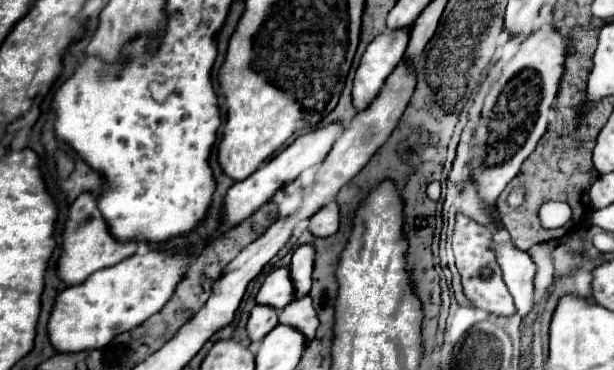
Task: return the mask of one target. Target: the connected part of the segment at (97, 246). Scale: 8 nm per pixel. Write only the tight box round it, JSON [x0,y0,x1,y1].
[59,193,139,285]

